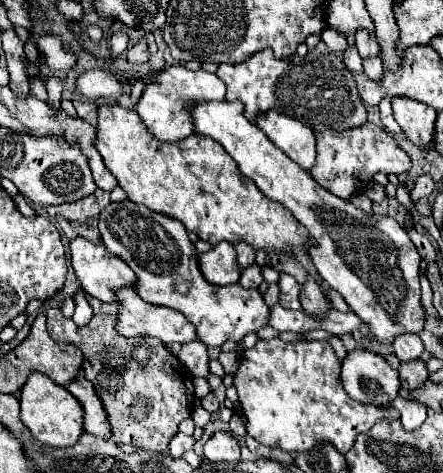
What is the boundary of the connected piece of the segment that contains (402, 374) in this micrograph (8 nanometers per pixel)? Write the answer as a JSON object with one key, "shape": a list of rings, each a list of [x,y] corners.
{"shape":[[[393,353],[385,355],[385,359],[399,371],[399,379],[401,379],[401,387],[405,389],[417,389],[423,381],[427,381],[427,367],[421,359],[413,359],[409,363],[401,363]]]}

